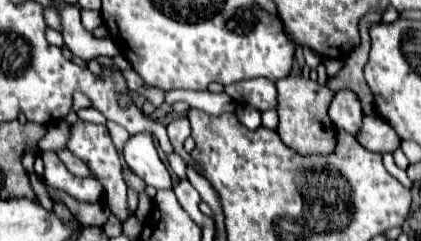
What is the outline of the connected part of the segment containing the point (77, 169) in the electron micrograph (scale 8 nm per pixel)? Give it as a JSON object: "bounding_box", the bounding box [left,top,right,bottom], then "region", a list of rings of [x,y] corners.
{"bounding_box":[57,149,95,178],"region":[[[68,149],[59,151],[57,155],[72,174],[80,178],[95,178],[88,167],[80,159],[68,151]]]}

